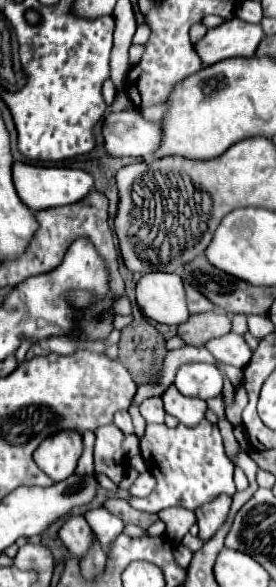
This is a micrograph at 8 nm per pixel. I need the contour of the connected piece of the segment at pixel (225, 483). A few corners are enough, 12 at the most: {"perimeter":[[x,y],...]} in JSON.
{"perimeter":[[148,425],[158,487],[130,505],[158,513],[234,495],[216,425]]}

